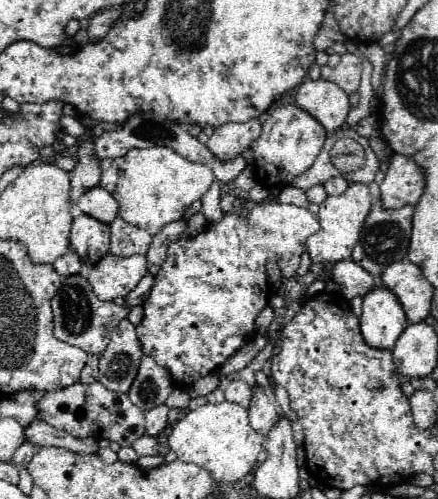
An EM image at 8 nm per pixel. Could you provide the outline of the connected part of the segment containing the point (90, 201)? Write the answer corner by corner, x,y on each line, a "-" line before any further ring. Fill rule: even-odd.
95,186
93,190
87,190
75,202
75,206
81,212
91,214
93,218
97,218
101,222
107,222
107,224
111,224
113,218
117,216
117,200
105,188
99,188
99,186

